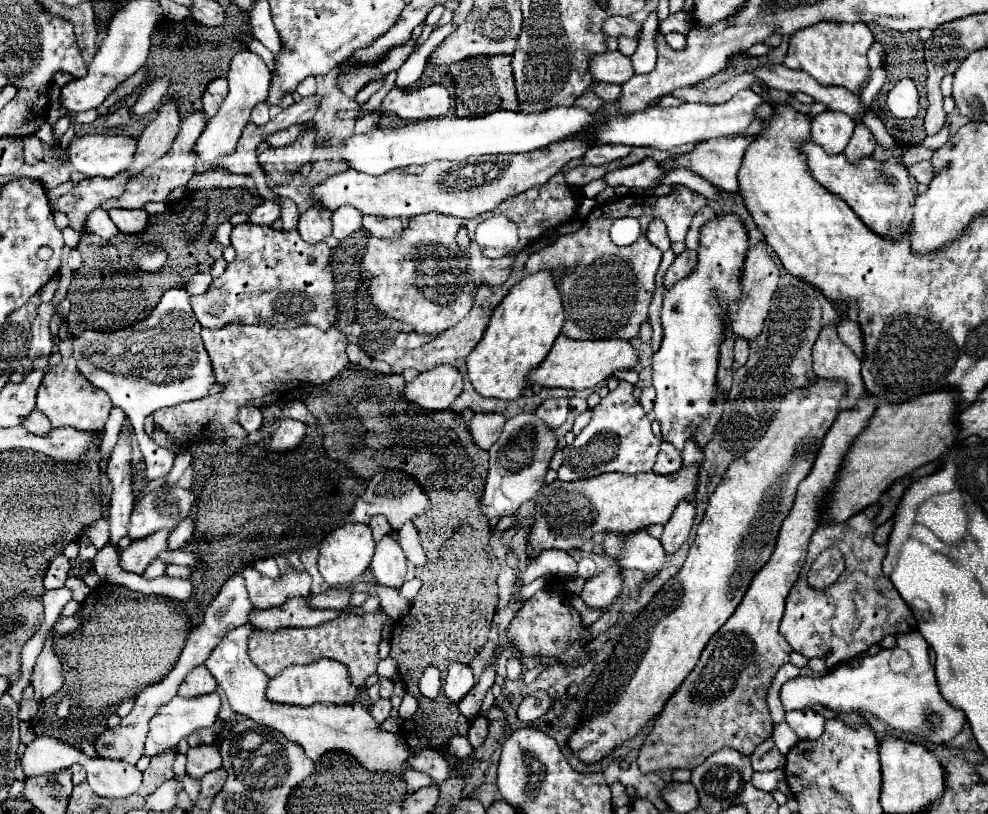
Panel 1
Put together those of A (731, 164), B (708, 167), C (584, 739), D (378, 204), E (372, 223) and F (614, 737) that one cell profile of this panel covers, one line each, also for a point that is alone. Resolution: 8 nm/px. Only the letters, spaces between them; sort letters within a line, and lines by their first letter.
A B
C F
D
E

